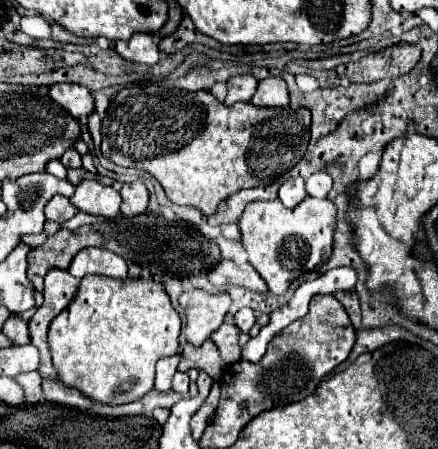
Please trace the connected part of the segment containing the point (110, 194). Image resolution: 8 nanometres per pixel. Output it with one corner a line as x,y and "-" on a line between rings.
82,181
76,187
76,193
70,197
70,203
74,203
78,211
84,211
88,215
102,215
112,219
120,213
122,197
118,191
98,181

